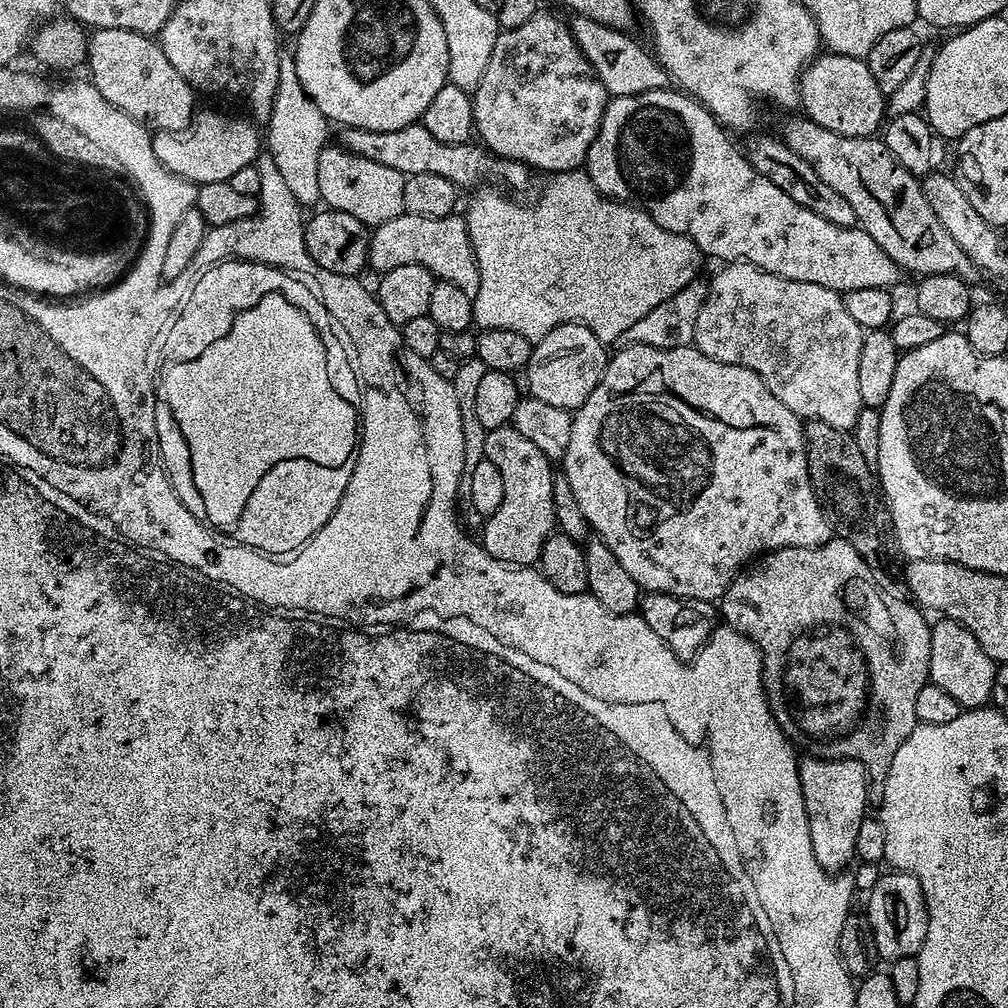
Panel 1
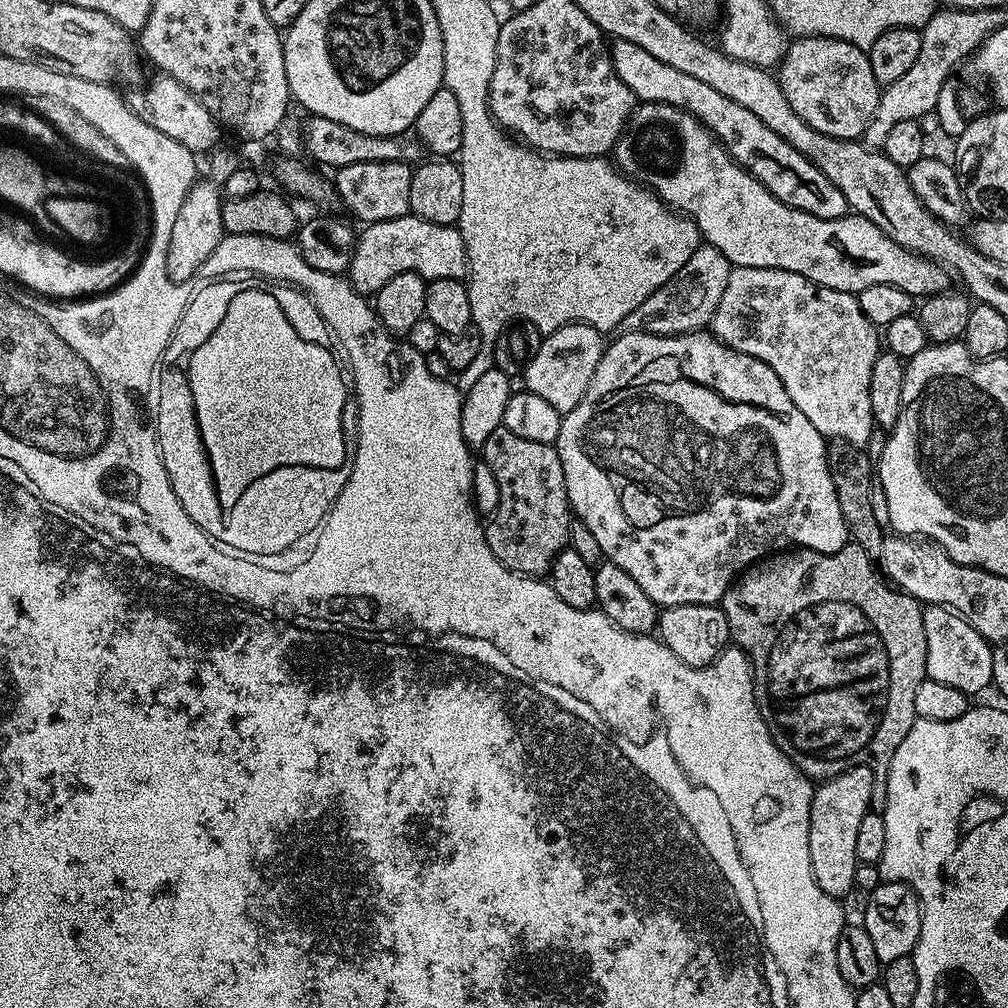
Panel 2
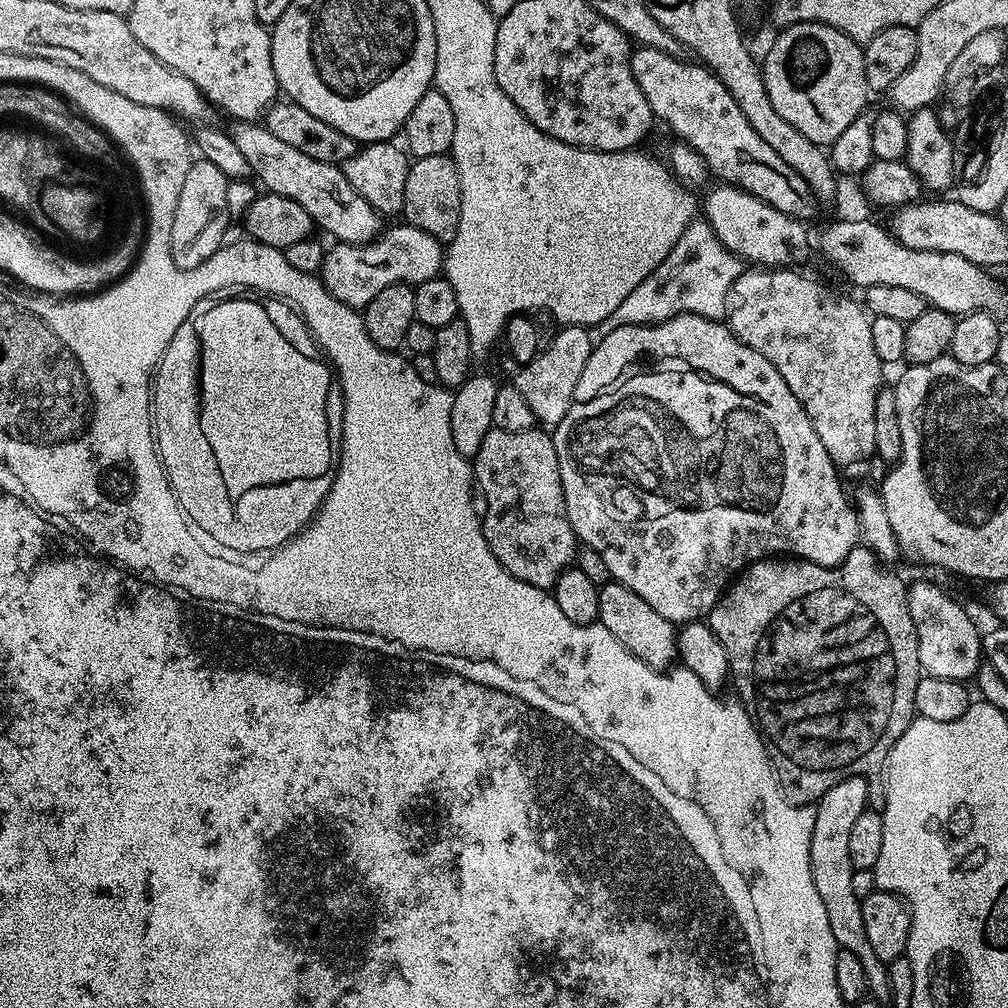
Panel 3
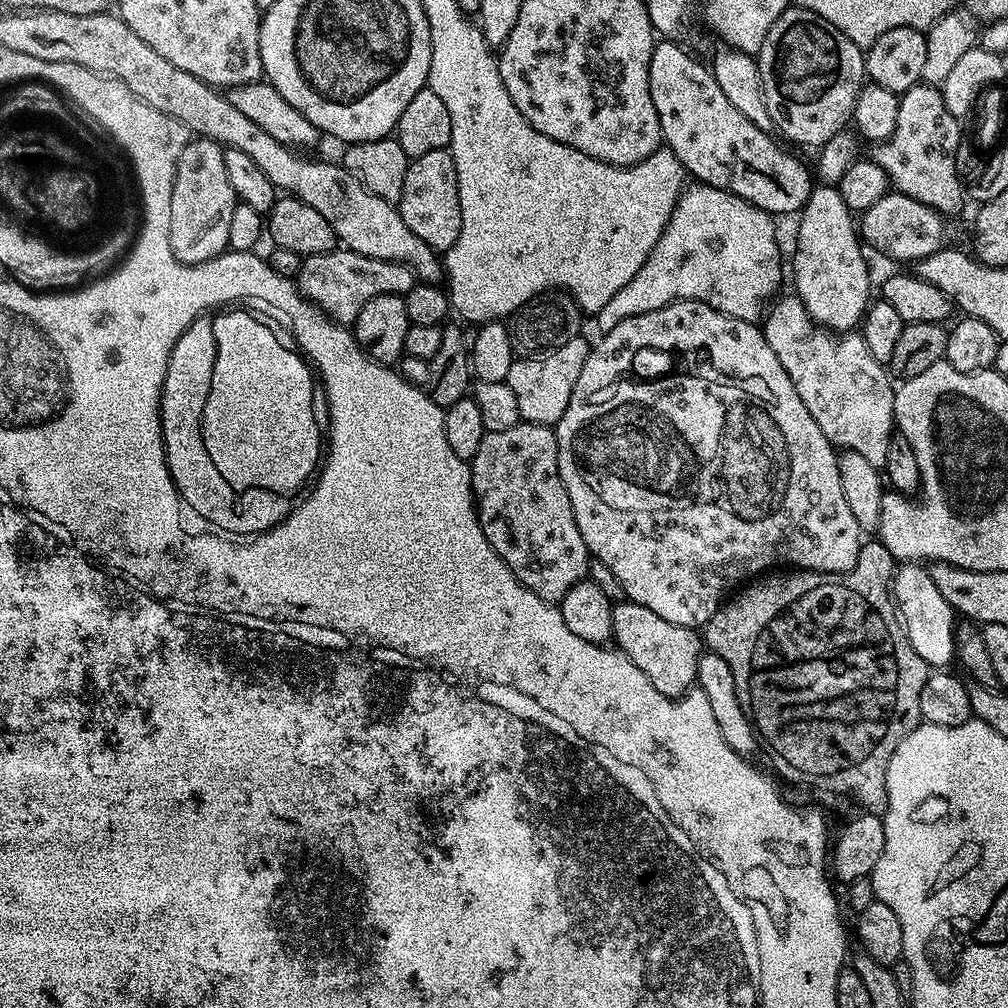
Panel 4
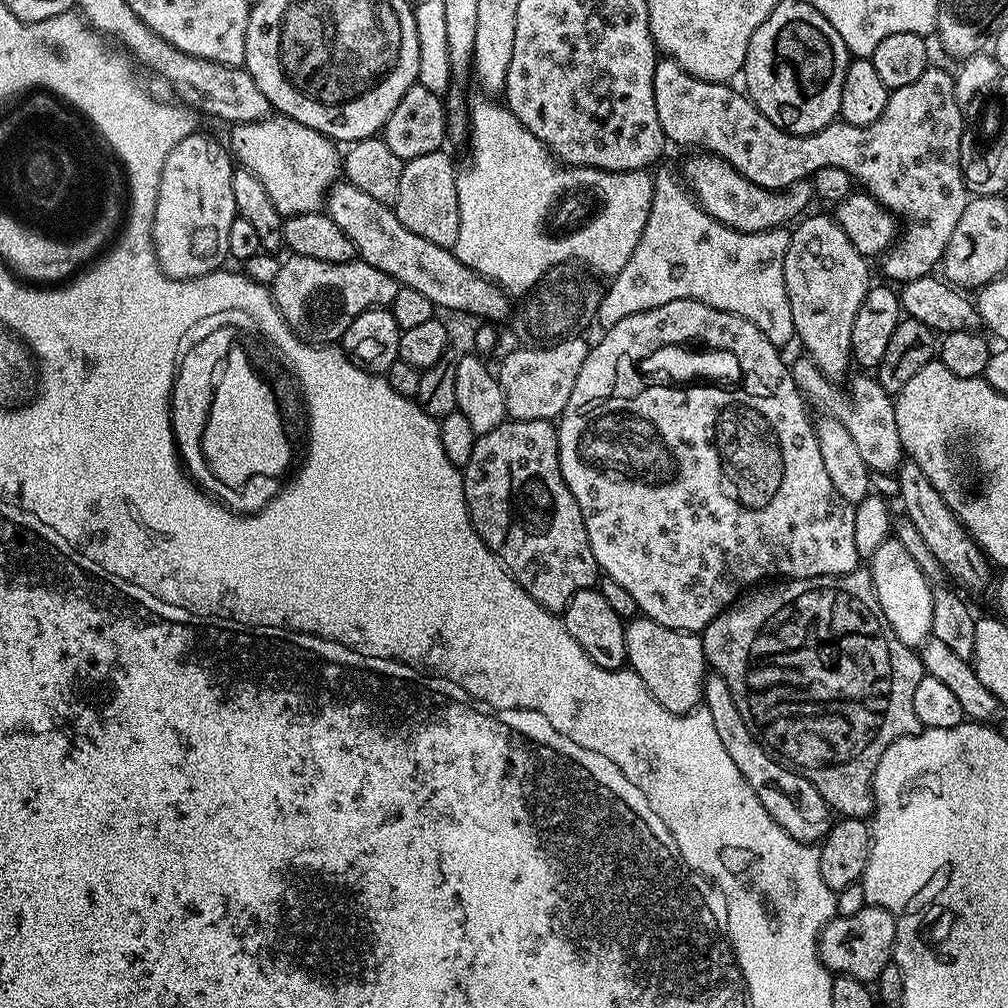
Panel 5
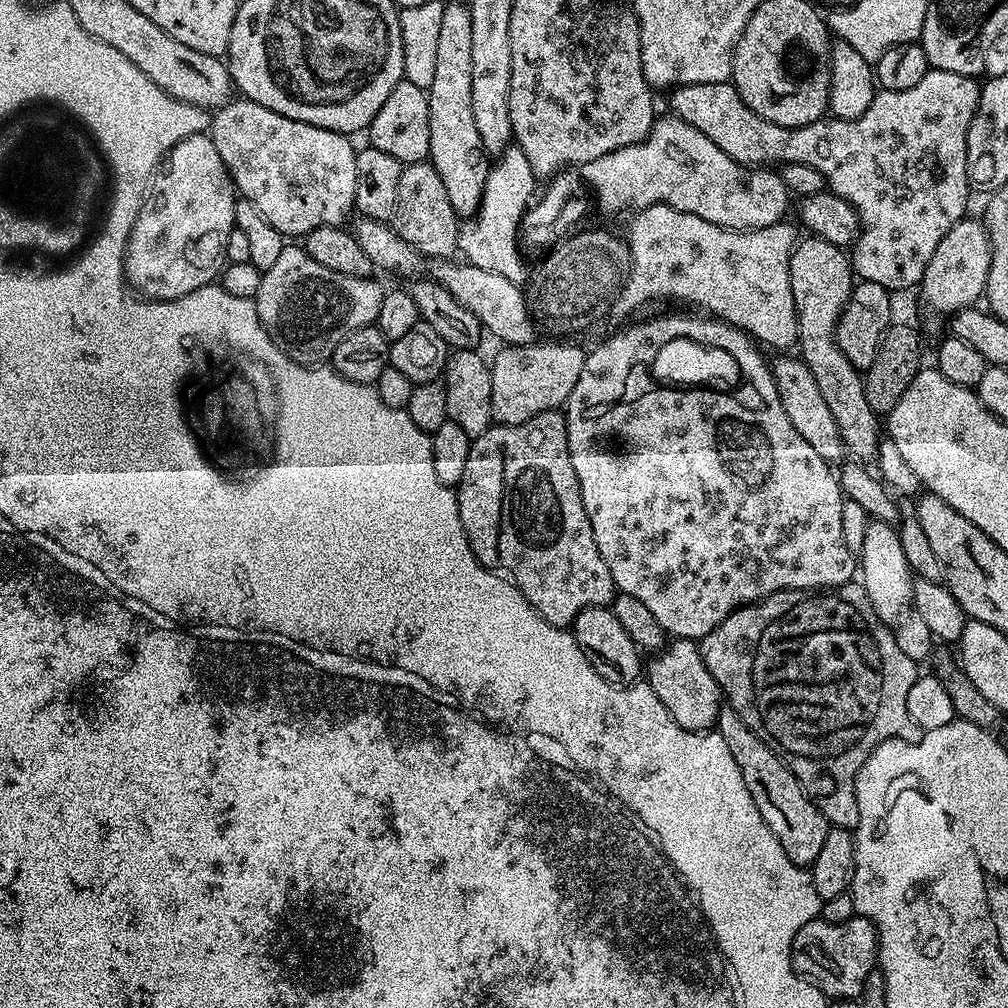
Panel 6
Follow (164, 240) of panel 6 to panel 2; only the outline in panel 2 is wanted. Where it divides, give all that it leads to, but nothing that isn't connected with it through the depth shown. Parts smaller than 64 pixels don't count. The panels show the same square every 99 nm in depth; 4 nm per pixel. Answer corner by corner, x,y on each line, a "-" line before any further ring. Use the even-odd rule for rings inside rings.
200,178
192,185
182,202
182,210
178,210
178,218
174,218
174,230
170,230
170,242
167,244
164,271
172,279
173,285
183,286
190,277
206,262
224,239
224,223
222,222
222,192
211,179

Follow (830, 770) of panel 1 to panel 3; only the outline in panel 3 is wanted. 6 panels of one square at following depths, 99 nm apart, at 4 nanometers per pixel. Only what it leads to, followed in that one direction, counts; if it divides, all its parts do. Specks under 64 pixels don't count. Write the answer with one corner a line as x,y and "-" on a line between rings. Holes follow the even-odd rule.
851,776
838,786
830,786
826,794
822,794
814,807
814,834
810,838
810,874
814,874
814,890
818,890
822,898
822,906
826,906
826,918
830,918
830,930
834,930
837,949
845,948
862,962
862,970
866,970
868,991
881,1002
890,1001
890,978
888,965
874,954
874,946
870,946
870,938
866,938
866,922
862,922
861,900
854,896
854,869
850,862
850,829
858,814
868,808
868,790
870,784
863,776

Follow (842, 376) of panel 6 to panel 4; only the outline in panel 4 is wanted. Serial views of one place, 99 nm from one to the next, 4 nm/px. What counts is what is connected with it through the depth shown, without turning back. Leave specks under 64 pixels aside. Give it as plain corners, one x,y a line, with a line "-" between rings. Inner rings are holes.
817,183
804,207
799,209
800,225
796,228
796,249
792,252
792,268
790,264
790,280
794,287
794,295
806,306
810,318
822,328
827,328
833,334
851,332
863,321
868,310
870,297
868,291
872,288
872,280
868,277
868,264
860,253
862,241
858,235
858,224
854,214
842,202
842,196
837,187

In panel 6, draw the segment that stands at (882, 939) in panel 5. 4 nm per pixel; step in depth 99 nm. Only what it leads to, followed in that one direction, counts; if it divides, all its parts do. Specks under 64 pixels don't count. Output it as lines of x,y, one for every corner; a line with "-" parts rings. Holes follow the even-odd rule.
854,915
844,922
828,922
821,918
806,922
792,943
792,965
801,976
817,984
824,995
837,1000
855,1000
860,995
866,978
877,967
880,939
871,920

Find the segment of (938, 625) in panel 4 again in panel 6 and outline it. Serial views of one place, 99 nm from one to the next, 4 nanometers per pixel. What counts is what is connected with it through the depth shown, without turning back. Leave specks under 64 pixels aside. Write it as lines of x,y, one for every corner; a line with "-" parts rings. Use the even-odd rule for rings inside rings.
869,519
858,555
858,576
881,620
896,622
909,611
912,604
914,573
908,566
900,533
893,525

